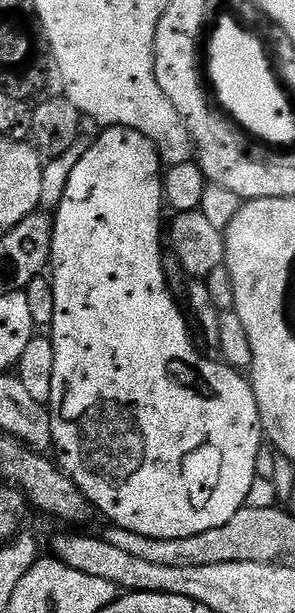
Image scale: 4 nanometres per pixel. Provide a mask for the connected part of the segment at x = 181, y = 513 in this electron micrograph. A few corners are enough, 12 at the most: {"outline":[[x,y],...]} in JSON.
{"outline":[[105,127],[52,221],[52,442],[97,513],[245,507],[247,375],[160,257],[162,161]]}

